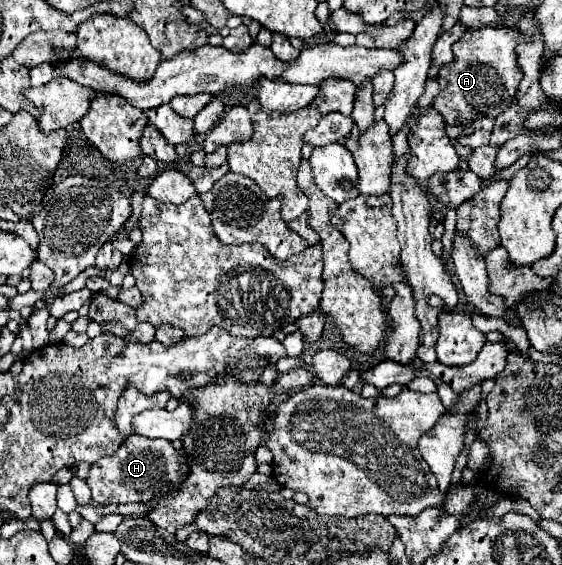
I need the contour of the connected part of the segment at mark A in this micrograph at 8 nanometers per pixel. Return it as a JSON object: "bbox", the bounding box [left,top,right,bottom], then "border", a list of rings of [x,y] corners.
{"bbox":[434,27,522,125],"border":[[[482,27],[468,29],[454,45],[454,59],[450,65],[442,65],[438,71],[440,93],[434,99],[434,109],[444,117],[448,125],[464,123],[478,117],[494,119],[508,105],[512,105],[518,91],[522,71],[516,61],[516,39],[518,31],[512,27]]]}

